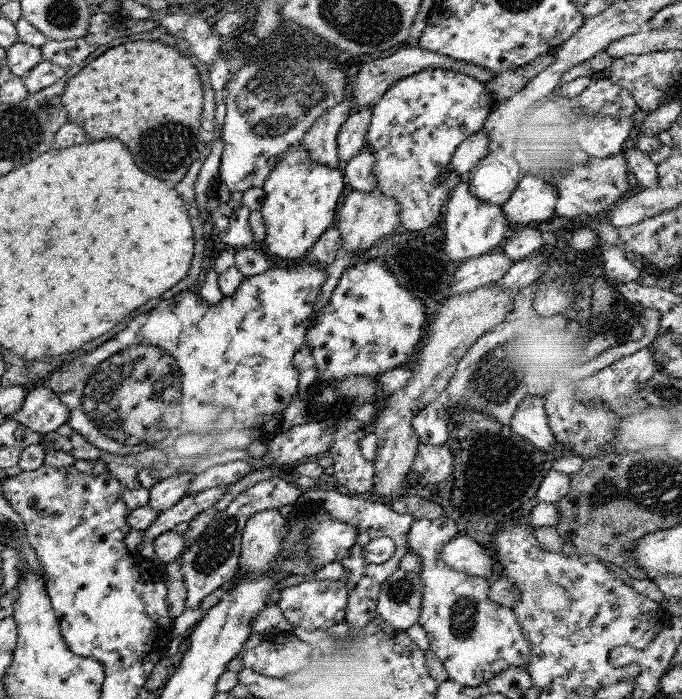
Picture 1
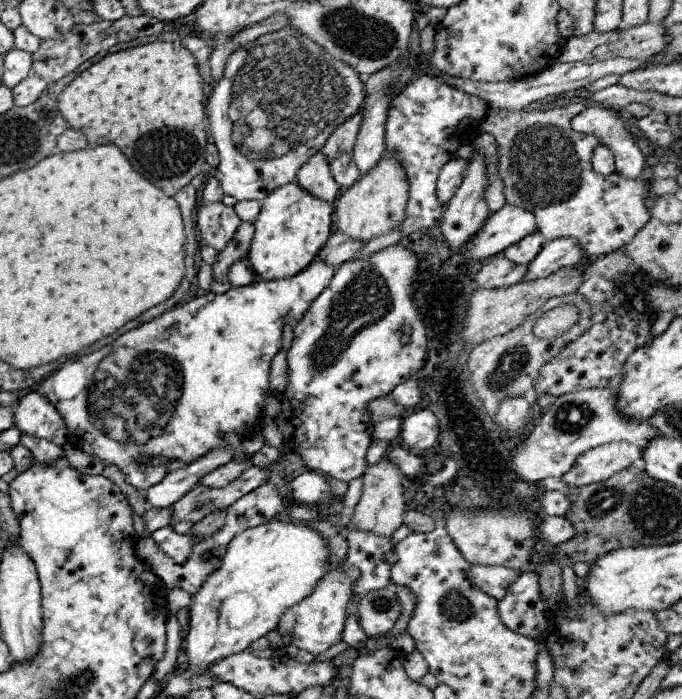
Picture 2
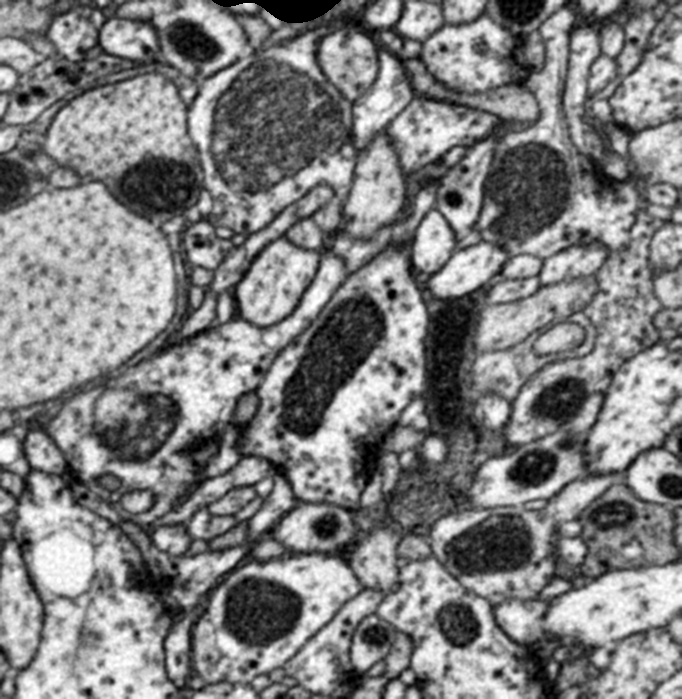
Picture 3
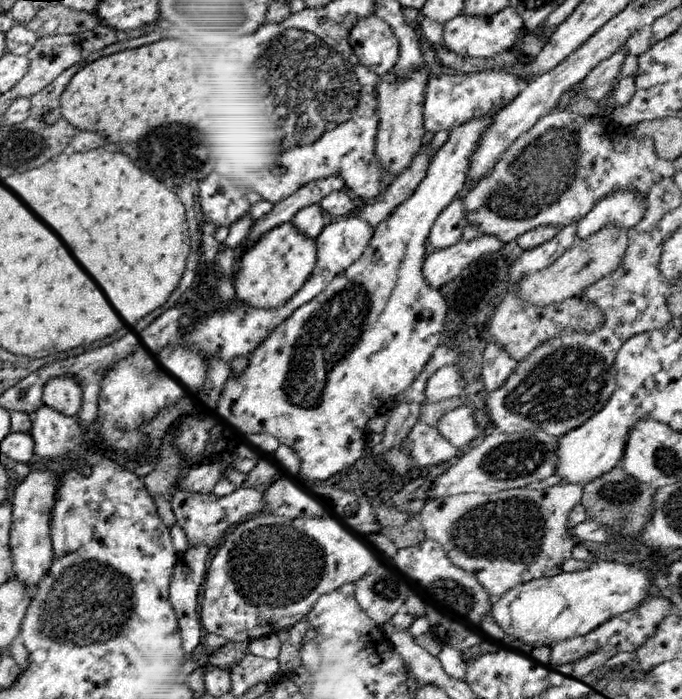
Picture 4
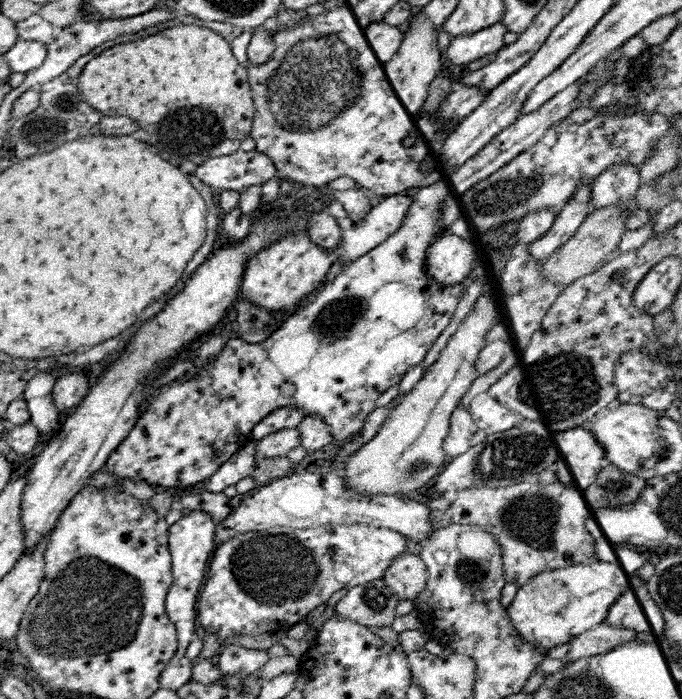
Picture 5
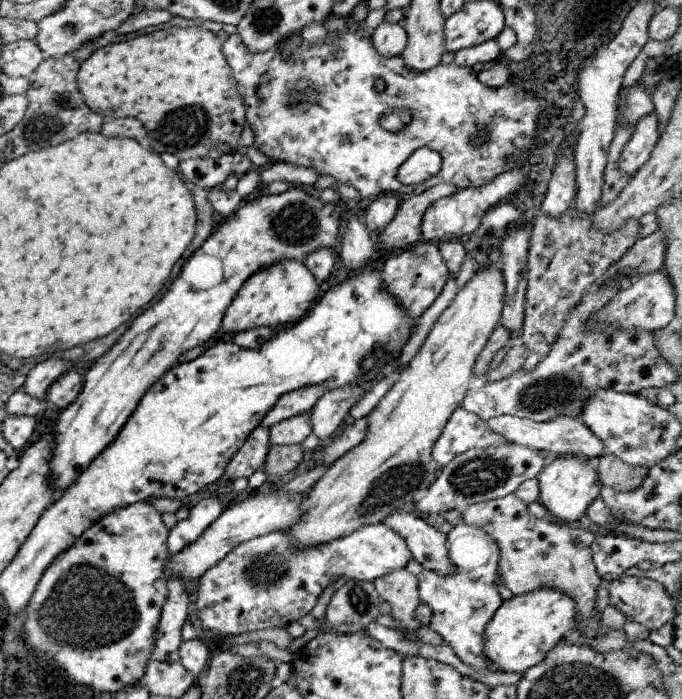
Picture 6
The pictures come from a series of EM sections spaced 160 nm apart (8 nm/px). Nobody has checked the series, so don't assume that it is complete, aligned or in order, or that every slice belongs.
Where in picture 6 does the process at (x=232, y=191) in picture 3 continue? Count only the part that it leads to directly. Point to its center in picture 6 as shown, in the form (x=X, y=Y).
(x=317, y=109)

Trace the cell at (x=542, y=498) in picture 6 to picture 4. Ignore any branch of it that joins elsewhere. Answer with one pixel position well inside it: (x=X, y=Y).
(x=664, y=374)

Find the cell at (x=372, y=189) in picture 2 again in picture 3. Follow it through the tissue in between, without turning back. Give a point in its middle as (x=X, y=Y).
(x=377, y=191)

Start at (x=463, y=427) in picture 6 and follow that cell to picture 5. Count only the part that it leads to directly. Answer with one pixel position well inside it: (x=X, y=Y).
(x=461, y=435)

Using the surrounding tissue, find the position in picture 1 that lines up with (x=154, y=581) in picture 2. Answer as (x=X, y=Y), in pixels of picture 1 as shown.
(x=166, y=570)

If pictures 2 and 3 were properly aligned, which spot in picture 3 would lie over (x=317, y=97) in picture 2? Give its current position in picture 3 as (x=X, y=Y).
(x=298, y=130)

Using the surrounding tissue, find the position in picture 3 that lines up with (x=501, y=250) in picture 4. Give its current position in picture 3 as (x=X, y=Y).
(x=490, y=272)

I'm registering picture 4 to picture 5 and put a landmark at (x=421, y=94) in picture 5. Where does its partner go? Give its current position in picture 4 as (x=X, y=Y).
(x=424, y=96)

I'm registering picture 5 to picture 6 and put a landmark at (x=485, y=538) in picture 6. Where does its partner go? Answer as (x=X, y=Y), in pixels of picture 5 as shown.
(x=494, y=533)

